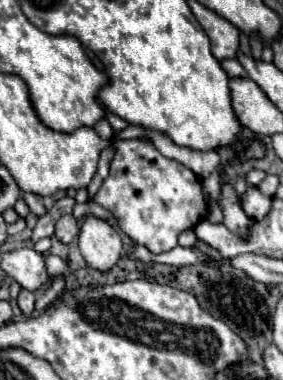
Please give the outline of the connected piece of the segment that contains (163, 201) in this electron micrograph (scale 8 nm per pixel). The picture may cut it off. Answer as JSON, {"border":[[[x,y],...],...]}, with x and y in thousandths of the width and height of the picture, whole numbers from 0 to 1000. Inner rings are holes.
{"border":[[[417,368],[403,374],[410,405],[389,426],[389,458],[332,516],[332,532],[389,553],[417,574],[424,605],[473,632],[481,642],[509,642],[530,663],[587,663],[629,642],[629,621],[650,605],[686,600],[735,568],[735,532],[714,505],[714,468],[686,458],[650,432],[572,411],[537,374],[516,368]]]}

